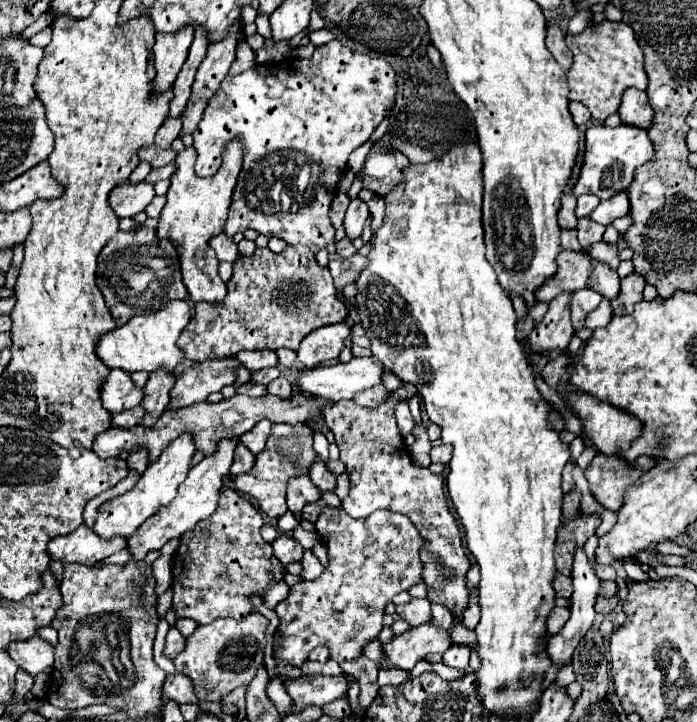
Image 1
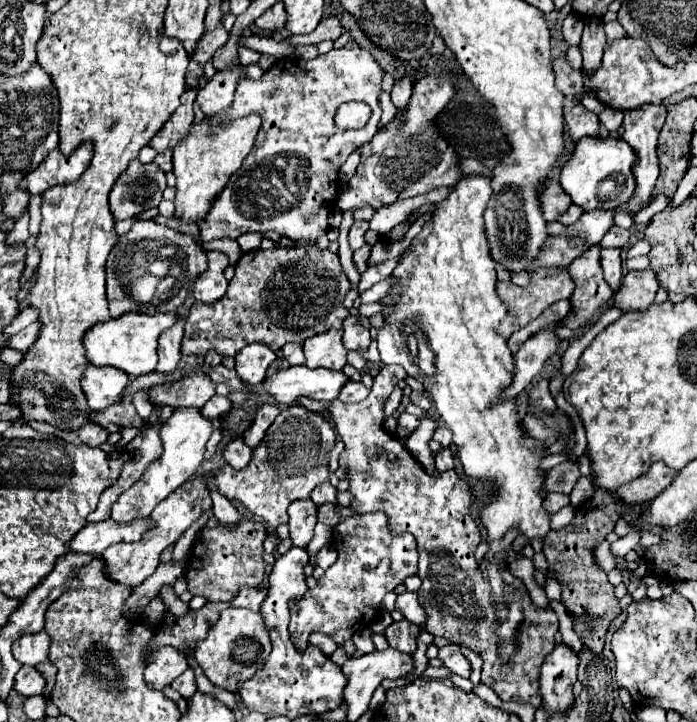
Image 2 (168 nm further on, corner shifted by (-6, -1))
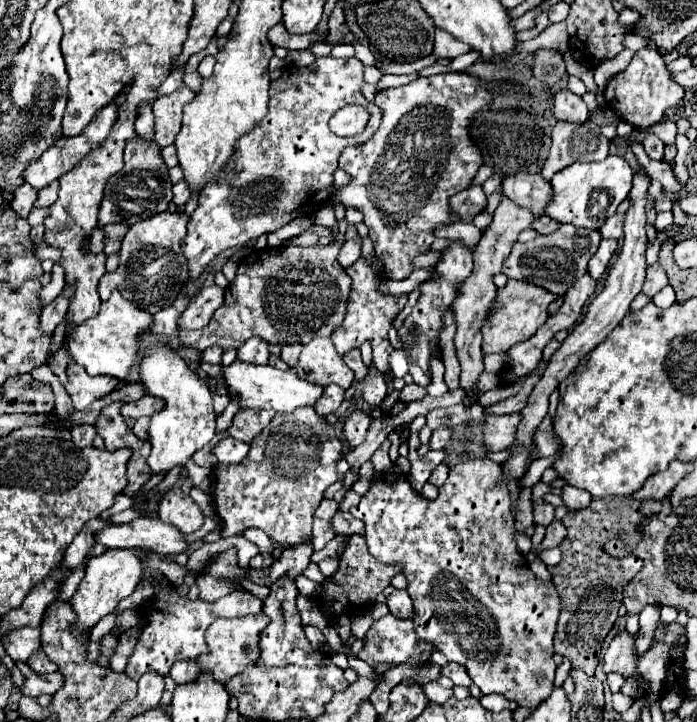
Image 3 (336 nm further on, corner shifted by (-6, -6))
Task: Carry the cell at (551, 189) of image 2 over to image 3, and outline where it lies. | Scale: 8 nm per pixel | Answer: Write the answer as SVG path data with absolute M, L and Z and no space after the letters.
M519 172L519 174L507 176L501 188L503 188L503 194L515 204L531 208L533 216L543 214L547 202L551 200L551 184L543 180L539 174Z

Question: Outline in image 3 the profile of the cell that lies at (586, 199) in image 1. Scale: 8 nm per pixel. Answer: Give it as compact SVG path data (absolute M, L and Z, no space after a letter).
M537 216L537 218L533 220L533 224L531 224L531 228L533 228L537 234L551 234L551 232L557 230L557 226L559 226L559 222L551 220L549 216Z

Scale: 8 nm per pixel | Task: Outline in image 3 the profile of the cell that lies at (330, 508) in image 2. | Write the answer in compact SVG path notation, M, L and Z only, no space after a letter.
M337 510L337 514L333 516L331 526L333 526L335 534L345 534L345 536L353 536L353 534L363 536L365 534L363 524L357 518L353 518L349 512L341 512L341 510Z

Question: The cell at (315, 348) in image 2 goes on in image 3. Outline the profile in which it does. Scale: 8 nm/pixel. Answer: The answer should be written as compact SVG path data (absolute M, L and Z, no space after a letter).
M315 338L303 346L293 370L301 380L319 386L339 384L343 390L347 390L353 382L353 370L343 362L343 358L337 356L329 338Z

